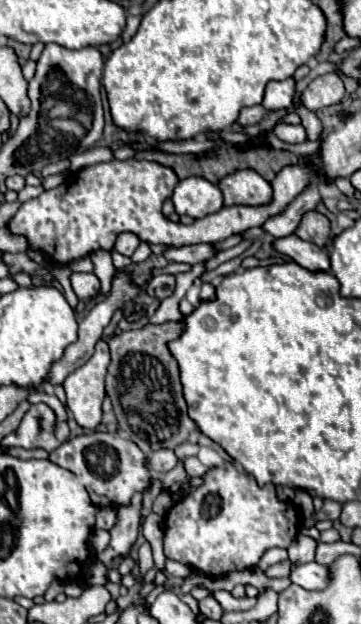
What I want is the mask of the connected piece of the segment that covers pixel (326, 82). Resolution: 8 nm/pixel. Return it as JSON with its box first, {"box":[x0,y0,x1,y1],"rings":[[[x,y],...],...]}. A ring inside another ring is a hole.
{"box":[302,72,344,110],"rings":[[[336,72],[314,78],[302,92],[302,102],[308,110],[320,110],[338,104],[344,98],[344,82]]]}

